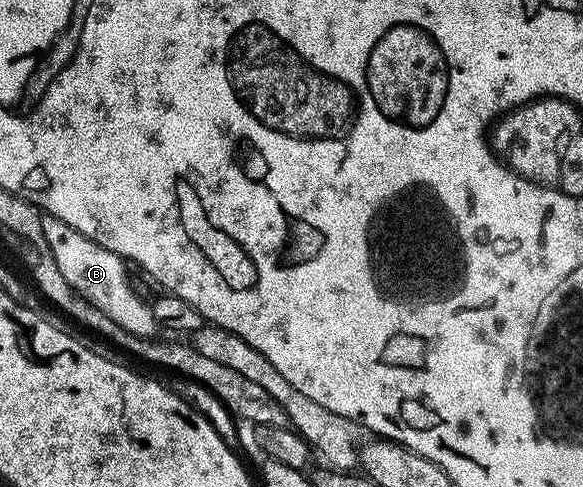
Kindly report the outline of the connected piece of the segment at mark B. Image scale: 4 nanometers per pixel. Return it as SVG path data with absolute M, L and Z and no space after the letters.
M44 214L43 223L48 251L57 265L57 269L61 269L61 277L65 277L65 281L69 281L71 288L129 333L154 336L157 324L151 312L151 304L146 298L143 300L135 292L135 287L131 284L130 277L127 276L129 267L124 259L117 253L97 245L97 241L85 237L85 233L77 233L77 229L73 229L73 225L65 225L65 221L61 221L57 217Z

